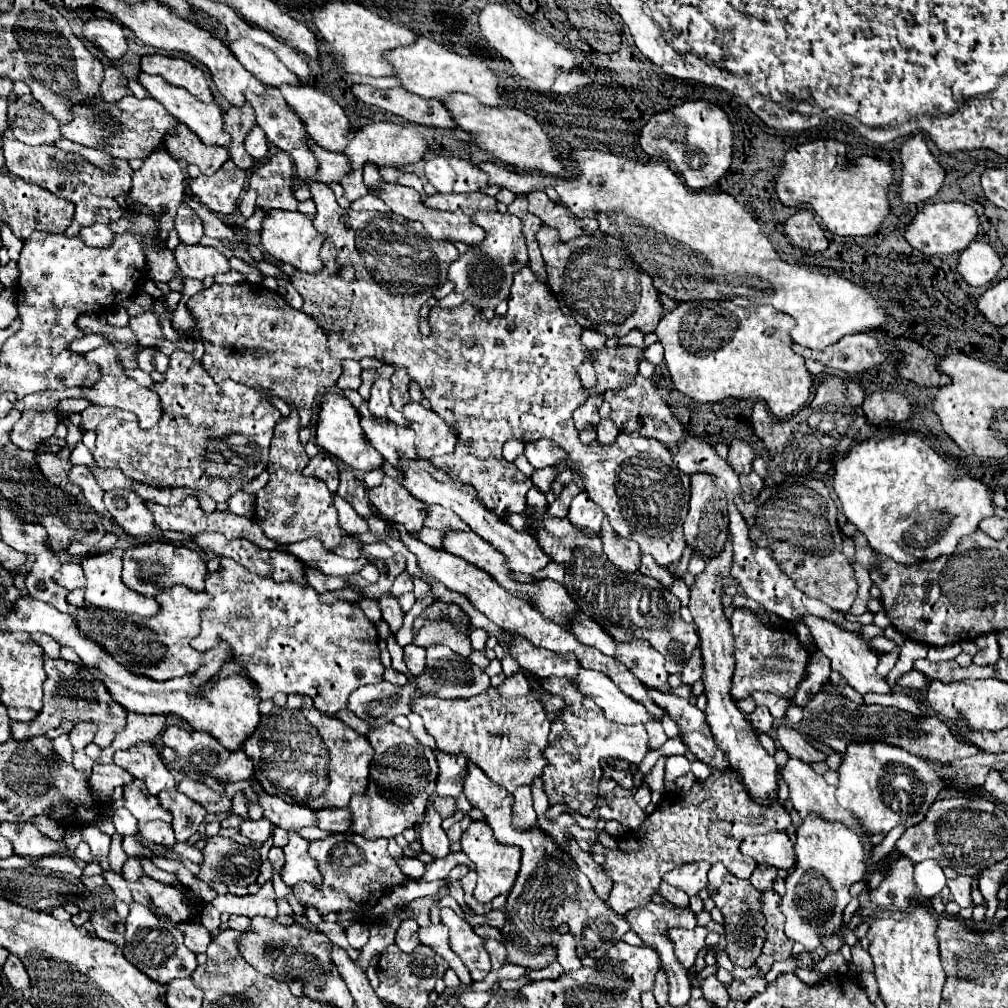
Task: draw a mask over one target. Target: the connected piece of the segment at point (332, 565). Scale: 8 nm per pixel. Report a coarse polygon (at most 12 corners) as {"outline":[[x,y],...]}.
{"outline":[[318,538],[286,544],[310,568],[326,576],[360,572],[362,560],[324,550]]}

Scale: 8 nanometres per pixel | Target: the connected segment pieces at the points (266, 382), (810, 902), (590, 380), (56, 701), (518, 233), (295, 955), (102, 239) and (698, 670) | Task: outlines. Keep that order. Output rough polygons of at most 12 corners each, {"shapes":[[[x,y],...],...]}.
{"shapes":[[[264,284],[188,300],[214,382],[296,406],[300,428],[342,360]],[[808,814],[780,910],[814,950],[868,876],[860,836]],[[586,358],[578,370],[584,388],[596,386],[592,358]],[[44,654],[44,706],[12,722],[22,742],[66,720],[96,722],[110,746],[126,710],[85,664]],[[476,212],[486,236],[448,280],[480,312],[508,300],[528,264],[522,220]],[[254,916],[240,956],[278,982],[330,968],[324,934]],[[104,224],[82,228],[78,238],[94,248],[112,246],[114,232]],[[700,648],[682,670],[682,684],[694,684],[702,676]]]}

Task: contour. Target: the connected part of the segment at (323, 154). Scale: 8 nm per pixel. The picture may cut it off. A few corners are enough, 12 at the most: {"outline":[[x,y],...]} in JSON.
{"outline":[[312,138],[306,146],[316,154],[316,180],[338,182],[348,172],[344,154],[320,148]]}

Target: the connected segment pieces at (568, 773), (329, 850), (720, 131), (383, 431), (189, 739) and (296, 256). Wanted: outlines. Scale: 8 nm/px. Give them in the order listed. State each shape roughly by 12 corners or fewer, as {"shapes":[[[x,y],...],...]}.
{"shapes":[[[548,678],[568,702],[552,722],[544,790],[590,816],[600,760],[638,766],[646,728],[606,720],[574,680]],[[312,840],[320,888],[294,892],[320,914],[370,922],[384,888],[406,882],[388,840]],[[684,102],[640,132],[692,190],[732,162],[732,124],[712,102]],[[368,400],[358,406],[370,444],[398,466],[398,454],[416,458],[414,432],[378,422]],[[170,726],[164,746],[186,776],[248,780],[252,760],[204,732]],[[270,210],[262,246],[280,262],[318,272],[324,236],[300,212]]]}

